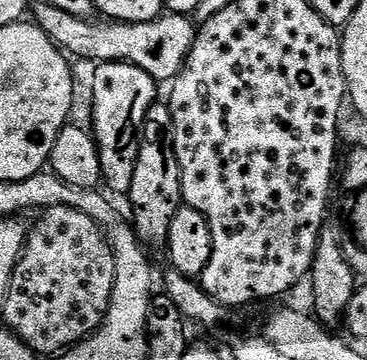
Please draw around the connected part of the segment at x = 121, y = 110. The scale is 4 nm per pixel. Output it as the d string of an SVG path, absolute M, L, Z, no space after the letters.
M102 62L94 72L94 128L92 135L98 144L100 166L105 187L111 193L129 193L132 174L142 141L140 133L148 110L159 99L159 85L140 66L121 62Z

